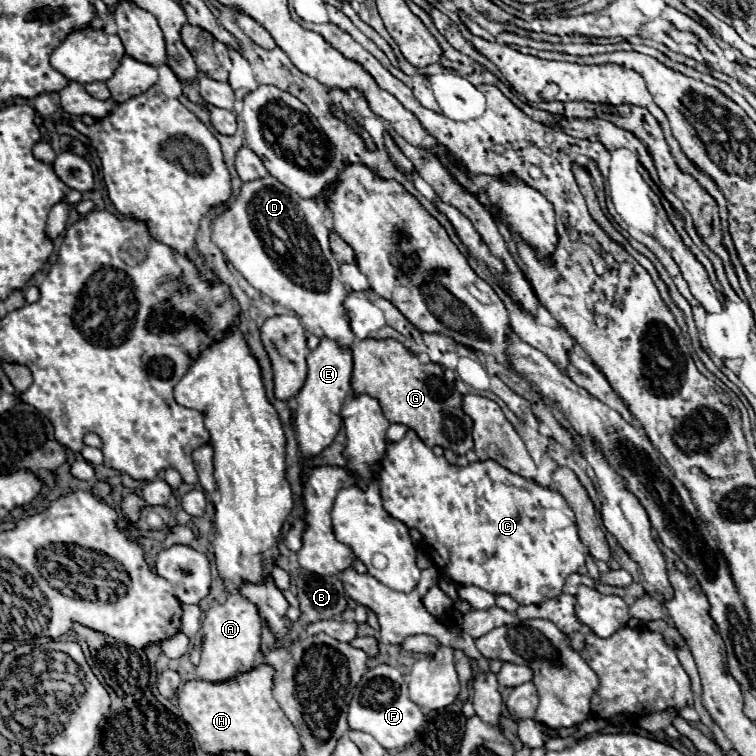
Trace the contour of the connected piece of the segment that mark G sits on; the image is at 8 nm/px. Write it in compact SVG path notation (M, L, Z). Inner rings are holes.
M366 338L352 346L354 372L352 388L356 394L374 396L388 422L404 424L422 438L426 446L450 448L454 454L464 456L472 450L472 418L462 410L462 394L444 380L444 368L428 362L422 364L404 344L394 338L374 340Z

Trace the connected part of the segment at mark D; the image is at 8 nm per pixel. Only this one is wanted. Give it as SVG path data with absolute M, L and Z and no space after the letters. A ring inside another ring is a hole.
M274 176L244 182L236 200L210 222L212 242L248 284L292 310L310 334L350 348L356 336L344 308L348 290L340 280L340 264L330 252L328 236L324 206L314 198L296 196Z

